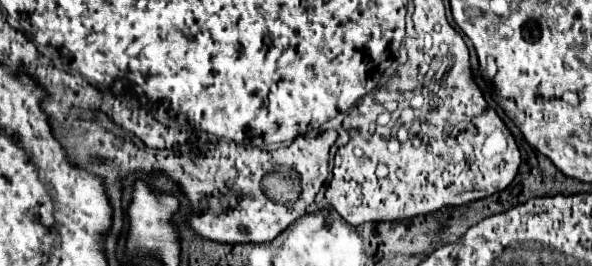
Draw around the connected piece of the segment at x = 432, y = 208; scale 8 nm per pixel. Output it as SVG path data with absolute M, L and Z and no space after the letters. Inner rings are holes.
M458 45L458 51L454 51L452 55L454 63L446 71L446 85L442 85L442 93L438 93L440 103L448 103L444 121L444 125L450 125L448 131L444 131L444 125L436 125L428 133L420 135L418 141L406 141L396 155L388 153L388 141L380 135L376 135L374 141L360 141L358 147L364 151L362 159L352 157L352 145L348 145L348 156L347 150L337 150L332 181L339 183L328 183L325 201L350 225L434 215L444 207L464 205L504 191L516 177L522 157L514 135L508 131L504 121L484 99L480 87L474 83L468 51L460 49ZM494 129L504 131L508 149L500 155L494 155L494 159L484 159L480 149Z

